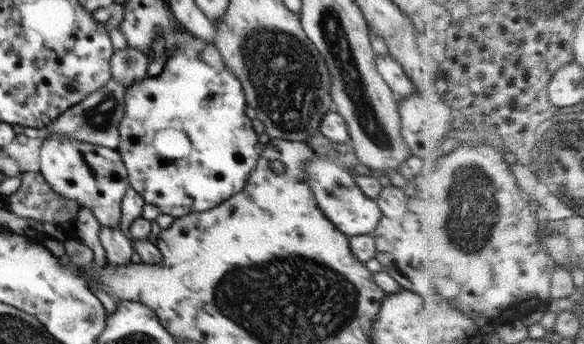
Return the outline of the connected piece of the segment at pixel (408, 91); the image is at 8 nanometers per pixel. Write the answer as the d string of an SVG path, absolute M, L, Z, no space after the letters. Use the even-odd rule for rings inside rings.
M390 54L374 55L378 74L382 76L384 82L392 89L392 92L398 97L408 97L408 95L417 94L417 87L402 68L402 65Z

